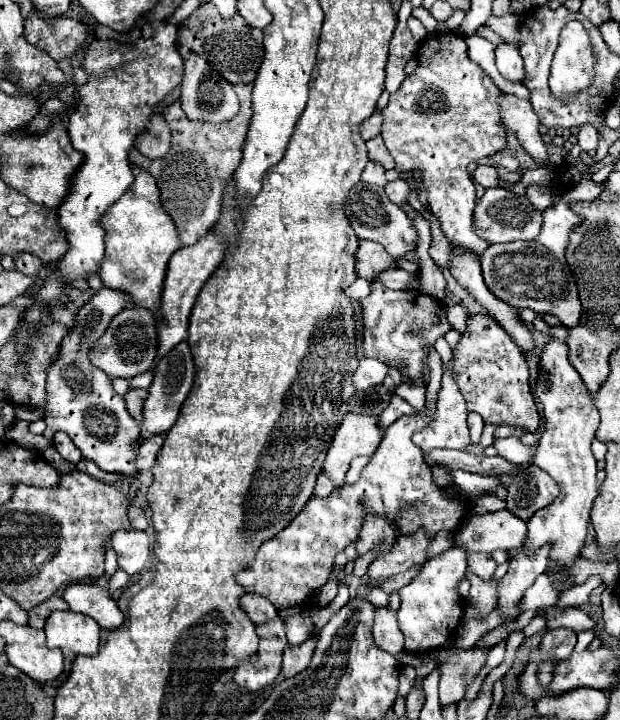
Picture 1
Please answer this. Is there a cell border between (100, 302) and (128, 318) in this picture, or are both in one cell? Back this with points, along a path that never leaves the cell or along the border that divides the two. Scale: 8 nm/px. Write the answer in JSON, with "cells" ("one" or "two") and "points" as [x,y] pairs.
{"cells":"two","points":[[90,359],[89,351],[91,347],[93,347],[95,341],[98,341],[103,336],[113,317],[118,315],[123,309],[131,308],[134,304]]}

